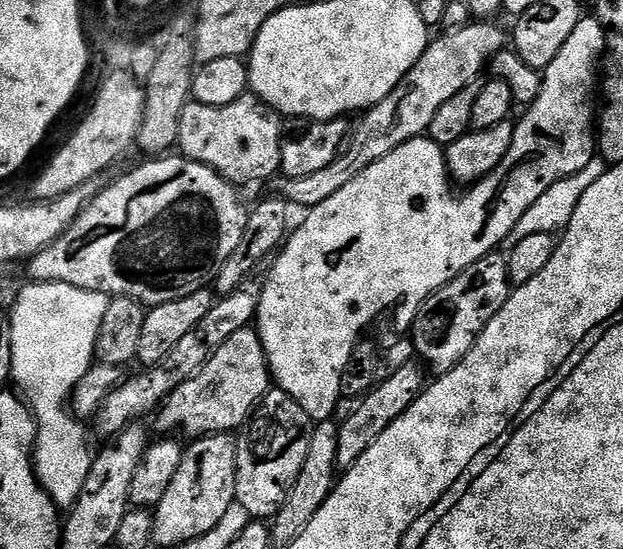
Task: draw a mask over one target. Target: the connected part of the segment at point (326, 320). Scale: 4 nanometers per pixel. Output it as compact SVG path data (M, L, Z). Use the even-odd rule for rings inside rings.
M583 17L579 21L579 25L575 25L571 37L567 37L567 45L563 45L563 49L559 49L559 57L555 57L555 61L551 61L551 65L545 68L539 97L533 103L528 104L526 111L529 112L521 120L516 120L511 149L507 153L507 157L503 157L500 165L487 178L472 184L468 188L469 195L453 195L454 184L451 182L449 164L445 161L444 150L434 139L428 137L412 139L399 145L399 149L387 153L387 157L383 157L383 161L375 161L375 165L363 169L363 173L359 177L355 177L355 181L343 185L343 189L339 189L339 193L334 193L332 197L327 197L327 201L323 201L323 205L312 208L306 214L309 216L302 221L301 228L298 231L296 228L288 236L287 242L280 248L276 258L272 260L272 263L274 262L273 268L270 269L269 275L267 274L265 279L265 288L261 294L255 320L255 330L264 343L264 349L269 358L269 374L275 380L276 386L280 390L286 391L295 401L299 401L311 418L315 421L325 421L336 412L337 403L343 397L341 381L349 369L345 359L349 359L349 347L353 347L353 335L357 335L357 331L361 331L361 323L373 319L373 315L377 315L377 311L381 311L381 307L385 307L385 303L393 303L393 299L402 299L402 297L404 297L405 303L409 303L411 310L420 311L421 306L439 288L450 283L456 275L463 273L471 265L475 265L475 261L479 261L485 255L494 254L504 244L511 229L515 229L515 225L519 225L519 217L523 217L523 213L527 213L527 209L531 209L531 205L535 205L535 201L539 201L539 197L543 197L543 193L547 193L547 189L551 189L551 185L555 185L555 181L563 181L567 177L579 173L579 169L583 169L583 165L587 165L594 159L595 107L593 111L593 102L599 99L599 68L606 55L603 25L596 17Z

